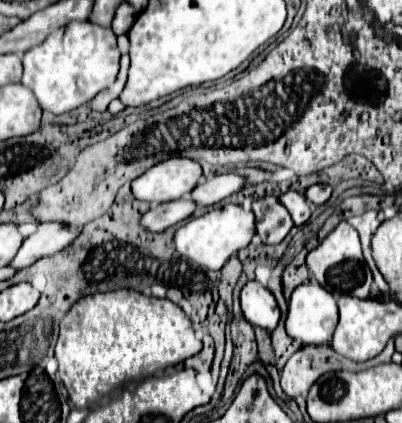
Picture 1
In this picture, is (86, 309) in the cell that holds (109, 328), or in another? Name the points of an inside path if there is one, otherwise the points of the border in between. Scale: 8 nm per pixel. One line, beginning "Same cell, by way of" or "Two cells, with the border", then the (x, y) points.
Same cell, by way of (102, 315)

